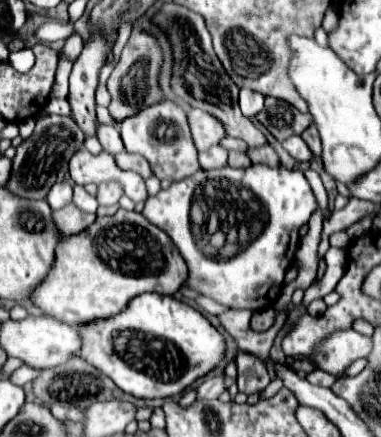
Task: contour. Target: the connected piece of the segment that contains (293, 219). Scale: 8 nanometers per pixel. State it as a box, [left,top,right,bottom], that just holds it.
[142,164,316,312]

